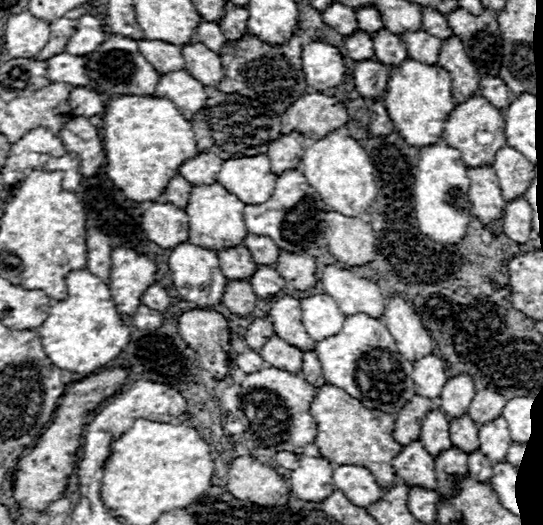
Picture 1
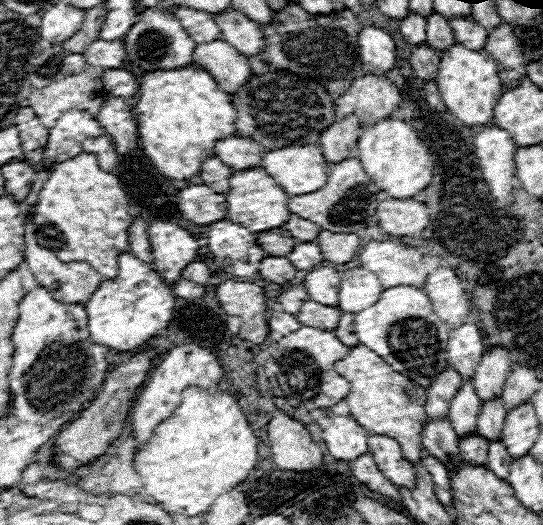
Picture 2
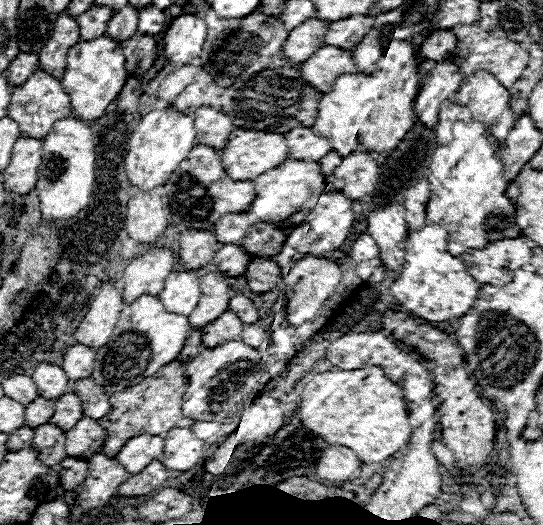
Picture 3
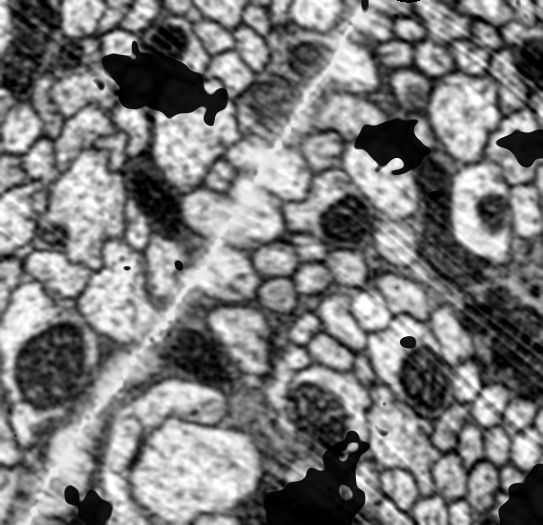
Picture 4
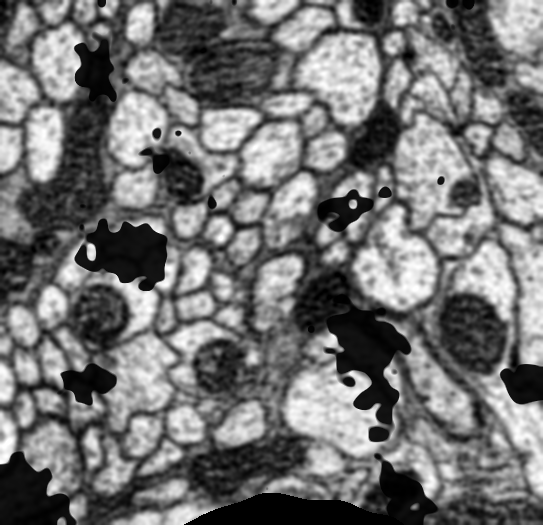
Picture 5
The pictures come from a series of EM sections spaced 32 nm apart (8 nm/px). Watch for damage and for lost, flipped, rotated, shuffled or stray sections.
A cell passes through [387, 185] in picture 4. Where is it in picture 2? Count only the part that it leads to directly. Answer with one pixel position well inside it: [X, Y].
[391, 152]

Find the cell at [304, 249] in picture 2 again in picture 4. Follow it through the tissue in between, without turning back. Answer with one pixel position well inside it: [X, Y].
[311, 280]

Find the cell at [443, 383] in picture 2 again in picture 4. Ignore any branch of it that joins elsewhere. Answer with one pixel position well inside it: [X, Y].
[446, 428]

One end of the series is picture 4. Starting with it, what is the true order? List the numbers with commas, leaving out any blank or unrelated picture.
4, 3, 1, 5, 2

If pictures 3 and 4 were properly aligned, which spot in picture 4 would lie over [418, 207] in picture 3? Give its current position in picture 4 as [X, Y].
[134, 229]

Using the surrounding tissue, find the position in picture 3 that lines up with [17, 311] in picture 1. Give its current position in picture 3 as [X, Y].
[496, 268]

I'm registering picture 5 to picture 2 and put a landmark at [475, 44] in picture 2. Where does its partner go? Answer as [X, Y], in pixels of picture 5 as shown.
[51, 18]

